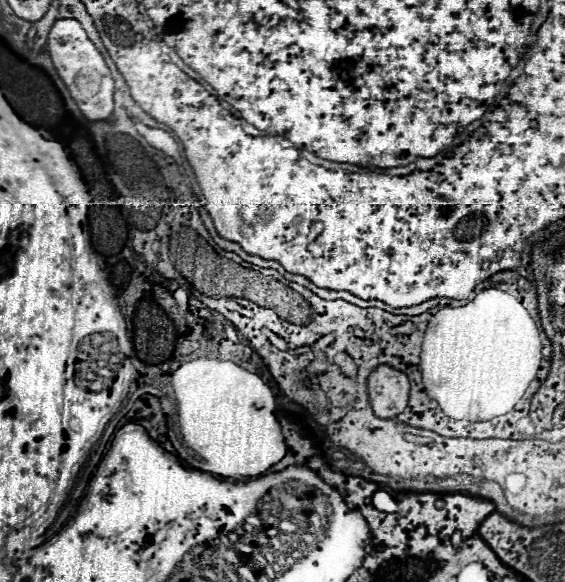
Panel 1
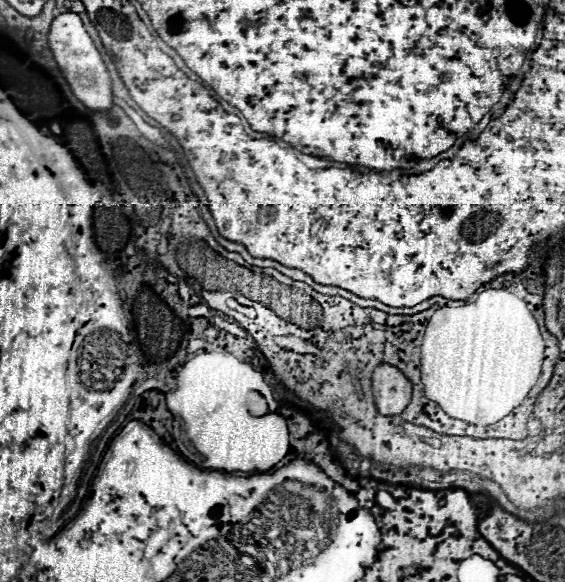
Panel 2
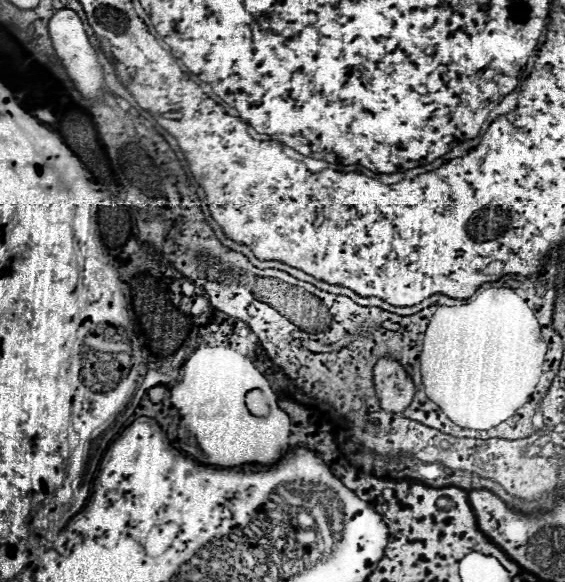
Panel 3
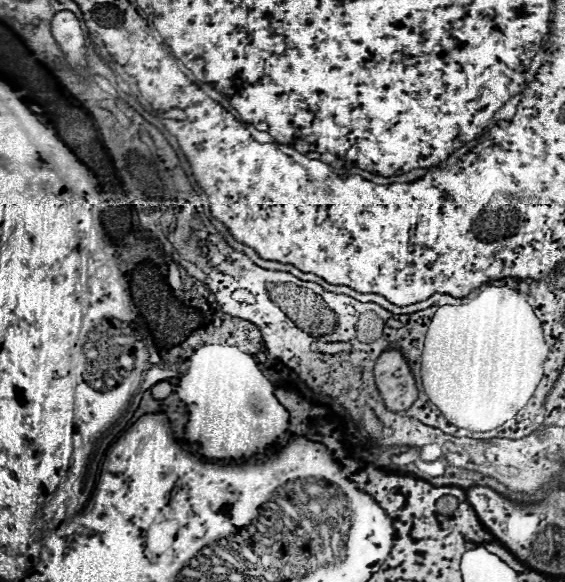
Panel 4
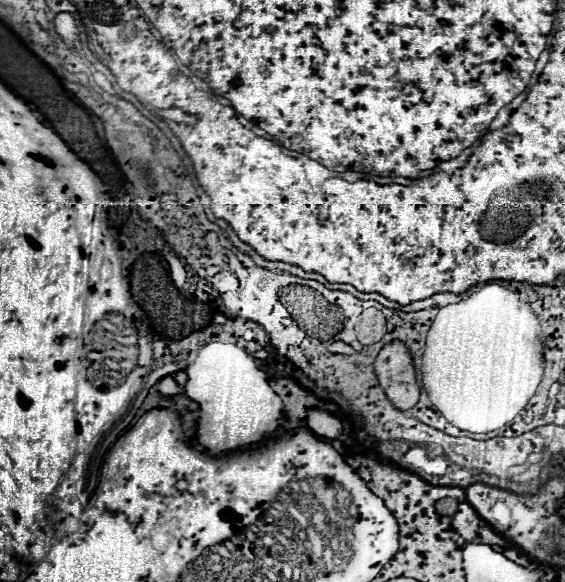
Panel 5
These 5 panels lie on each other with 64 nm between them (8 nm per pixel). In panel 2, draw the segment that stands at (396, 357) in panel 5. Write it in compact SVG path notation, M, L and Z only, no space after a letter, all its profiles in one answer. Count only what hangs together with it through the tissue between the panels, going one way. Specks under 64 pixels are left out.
M380 364L372 374L372 392L378 412L394 416L410 404L412 382L396 366Z

